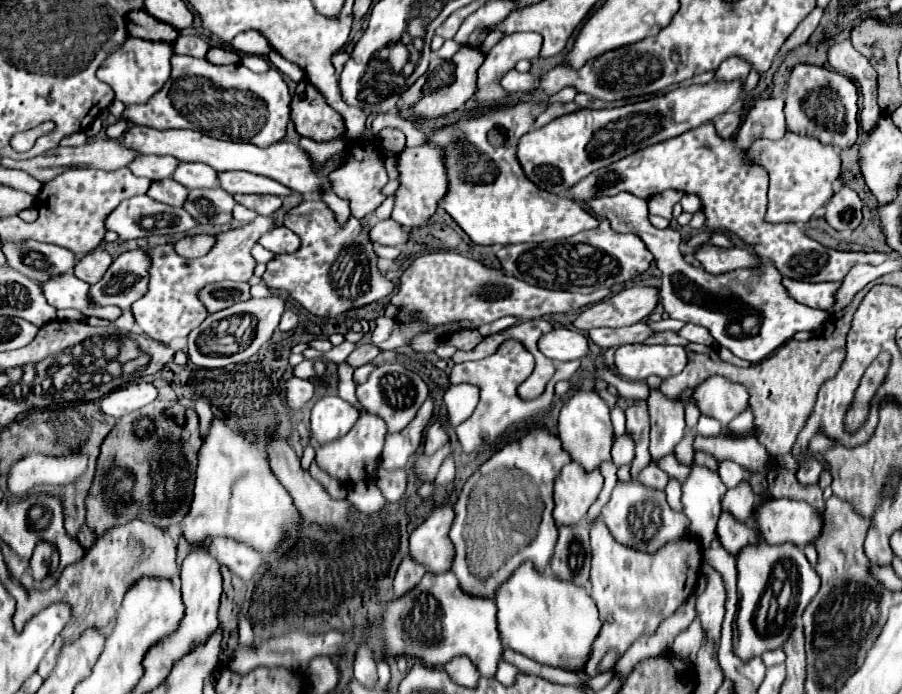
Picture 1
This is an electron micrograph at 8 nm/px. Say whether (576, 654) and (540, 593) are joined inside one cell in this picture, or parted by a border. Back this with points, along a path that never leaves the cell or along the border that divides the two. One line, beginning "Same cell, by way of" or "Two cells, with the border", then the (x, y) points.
Same cell, by way of (549, 632)

